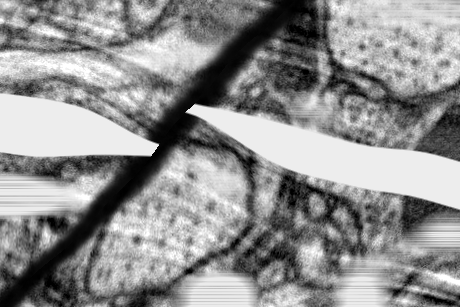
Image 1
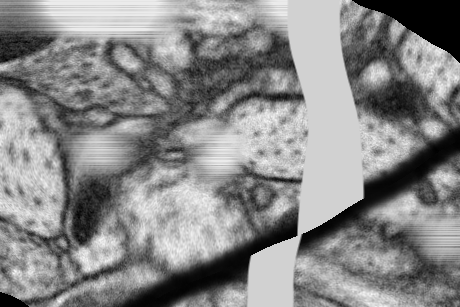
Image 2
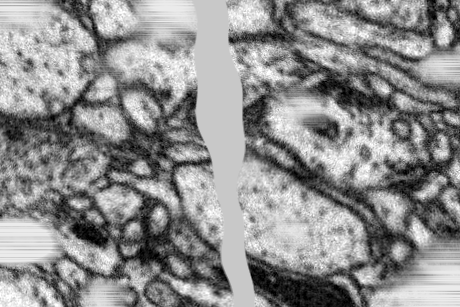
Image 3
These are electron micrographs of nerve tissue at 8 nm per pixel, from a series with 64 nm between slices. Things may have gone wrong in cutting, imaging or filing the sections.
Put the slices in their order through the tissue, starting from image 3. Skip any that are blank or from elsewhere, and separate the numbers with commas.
3, 2, 1

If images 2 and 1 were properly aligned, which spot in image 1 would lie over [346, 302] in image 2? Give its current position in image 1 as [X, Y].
[62, 54]

